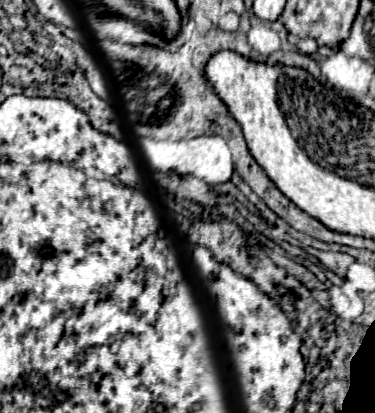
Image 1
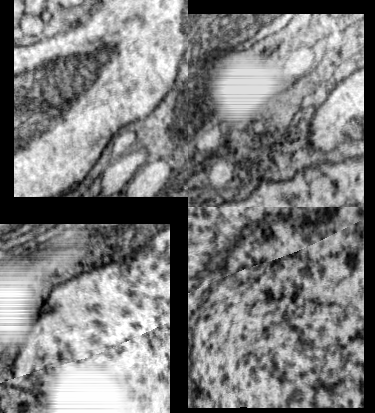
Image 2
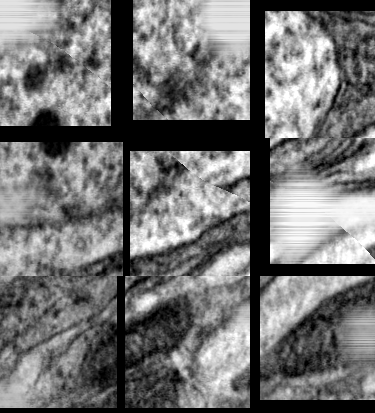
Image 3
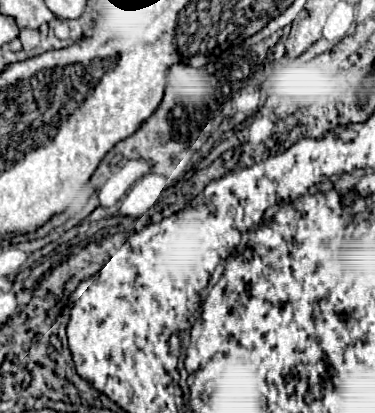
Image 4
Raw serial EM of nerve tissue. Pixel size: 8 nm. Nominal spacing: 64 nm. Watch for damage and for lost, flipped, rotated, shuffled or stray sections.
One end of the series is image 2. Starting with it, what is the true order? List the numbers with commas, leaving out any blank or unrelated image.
2, 4, 3, 1

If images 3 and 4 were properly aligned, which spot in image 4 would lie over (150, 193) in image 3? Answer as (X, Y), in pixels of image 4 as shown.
(260, 223)

